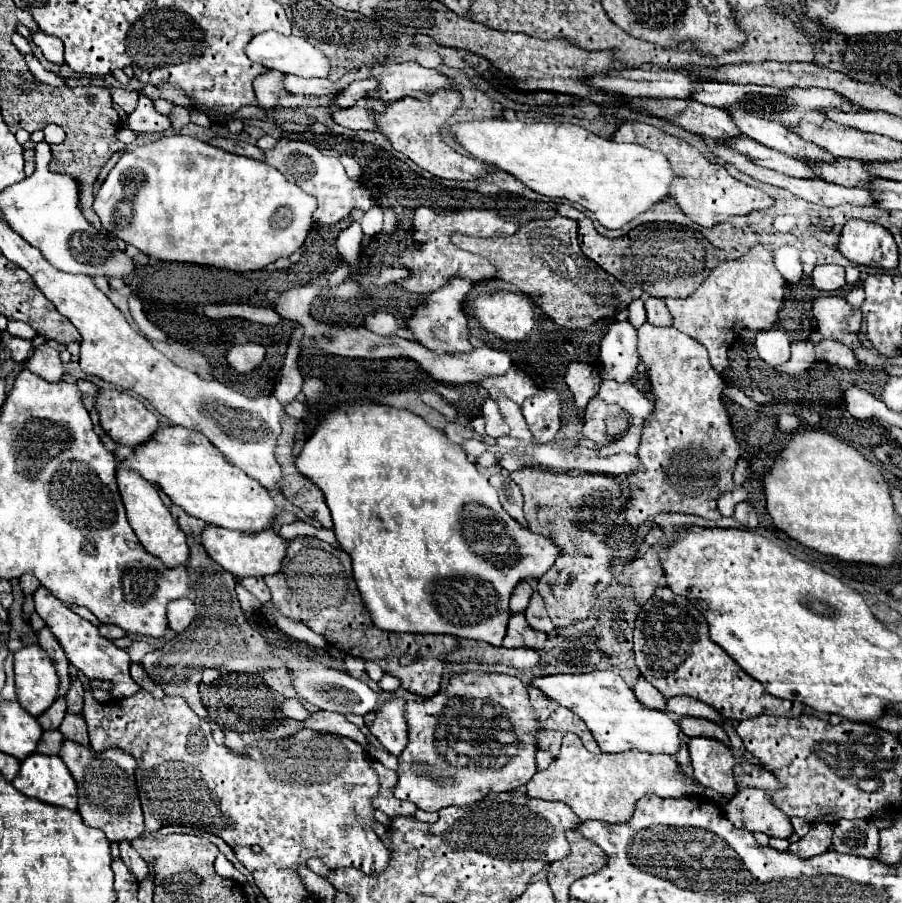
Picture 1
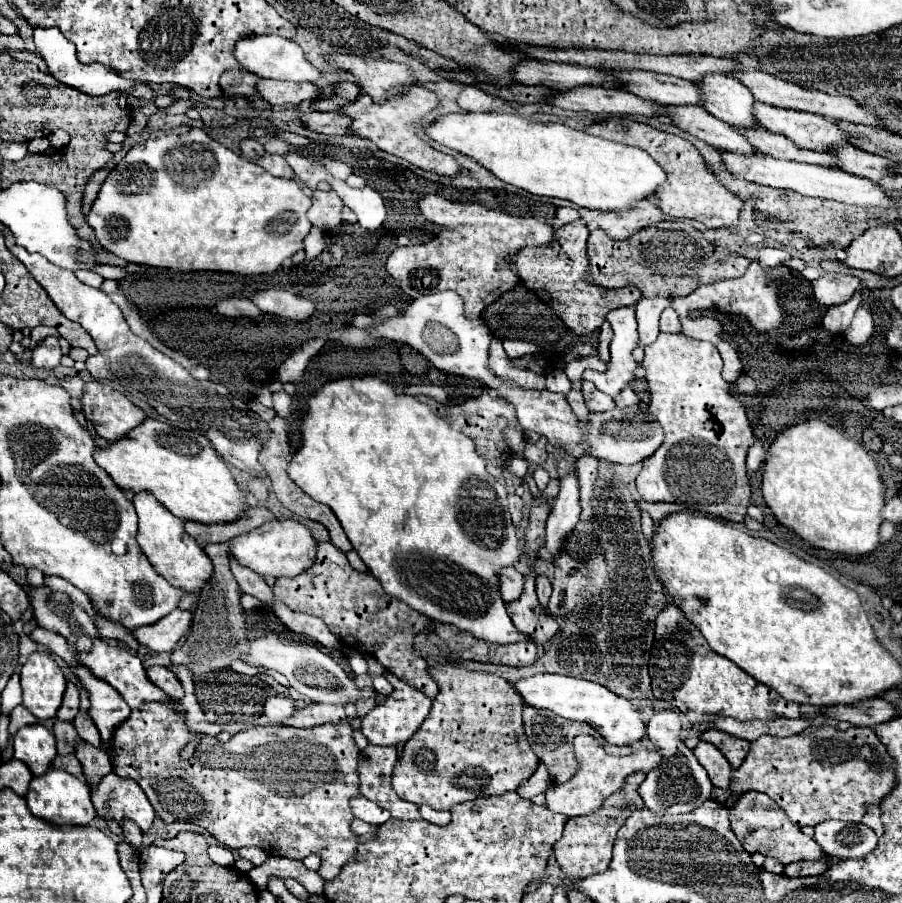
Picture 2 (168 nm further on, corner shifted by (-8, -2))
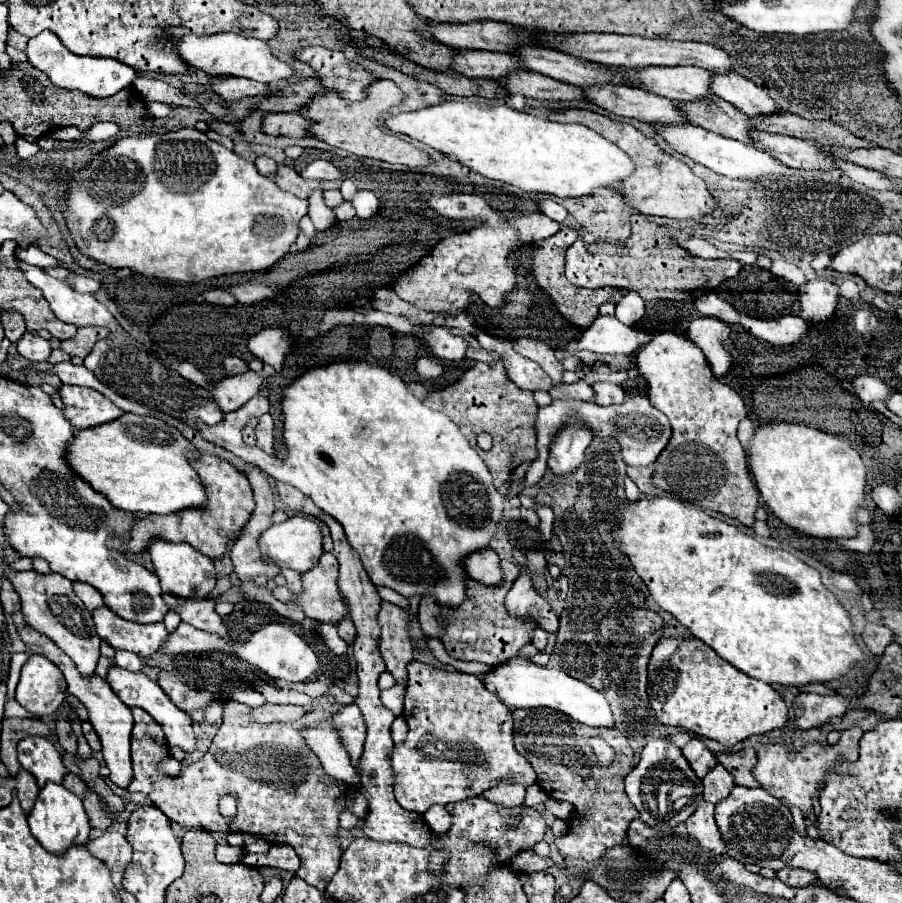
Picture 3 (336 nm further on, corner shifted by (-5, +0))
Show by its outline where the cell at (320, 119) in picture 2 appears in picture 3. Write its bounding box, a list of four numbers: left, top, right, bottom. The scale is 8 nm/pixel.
[262,112,308,136]

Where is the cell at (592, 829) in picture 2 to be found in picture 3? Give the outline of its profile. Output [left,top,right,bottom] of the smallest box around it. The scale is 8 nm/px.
[514,710,638,862]

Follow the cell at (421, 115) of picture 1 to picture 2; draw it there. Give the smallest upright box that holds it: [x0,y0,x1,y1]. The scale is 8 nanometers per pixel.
[343,86,461,176]

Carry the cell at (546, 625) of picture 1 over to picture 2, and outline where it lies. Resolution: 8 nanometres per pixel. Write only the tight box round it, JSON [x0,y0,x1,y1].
[537,576,551,608]

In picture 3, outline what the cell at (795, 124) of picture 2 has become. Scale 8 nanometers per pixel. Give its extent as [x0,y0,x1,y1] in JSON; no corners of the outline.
[710,72,780,116]

